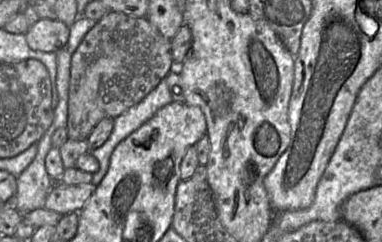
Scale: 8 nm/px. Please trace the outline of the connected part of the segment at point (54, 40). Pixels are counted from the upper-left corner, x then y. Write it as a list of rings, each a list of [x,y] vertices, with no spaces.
[[[39,19],[29,27],[25,36],[31,49],[57,52],[66,47],[70,36],[70,27],[58,19]]]

